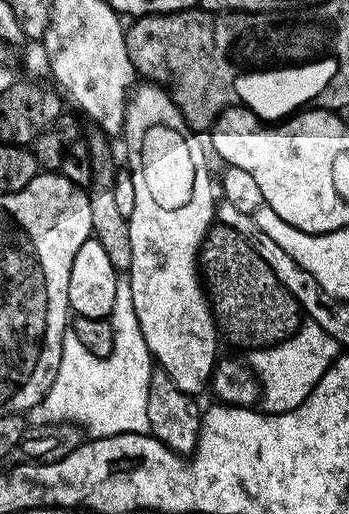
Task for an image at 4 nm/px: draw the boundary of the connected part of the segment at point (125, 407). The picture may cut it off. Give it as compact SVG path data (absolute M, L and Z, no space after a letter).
M117 293L110 321L115 338L113 352L107 359L90 354L73 331L65 332L58 374L38 405L41 421L74 424L92 438L148 432L150 418L146 418L146 398L154 361L150 350L144 347L138 314L134 314L134 302L127 293Z

